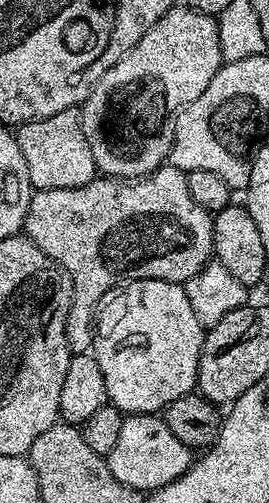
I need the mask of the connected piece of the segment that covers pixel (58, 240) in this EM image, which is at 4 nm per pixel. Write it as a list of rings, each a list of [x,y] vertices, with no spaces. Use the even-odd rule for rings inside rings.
[[[163,164],[151,174],[146,174],[142,178],[127,180],[125,178],[111,178],[109,176],[96,176],[88,184],[80,188],[52,188],[51,190],[34,190],[30,195],[28,212],[26,213],[26,224],[24,227],[25,237],[30,238],[39,246],[53,262],[60,264],[72,276],[72,308],[68,308],[68,324],[66,325],[66,335],[70,345],[71,355],[85,354],[92,346],[92,323],[96,318],[98,301],[114,287],[122,285],[124,282],[135,282],[136,280],[164,280],[165,282],[176,282],[184,284],[200,268],[211,261],[214,253],[214,219],[196,200],[192,200],[192,192],[188,188],[187,173],[178,167]]]

